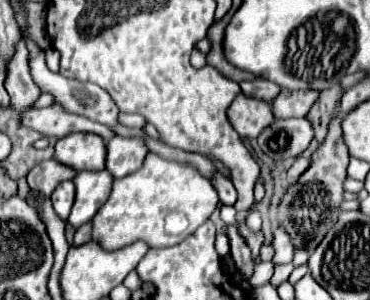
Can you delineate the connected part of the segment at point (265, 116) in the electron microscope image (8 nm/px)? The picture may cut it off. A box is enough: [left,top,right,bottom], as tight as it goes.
[227,93,273,139]

